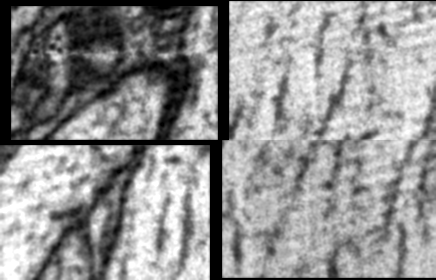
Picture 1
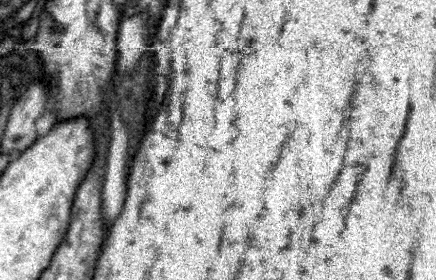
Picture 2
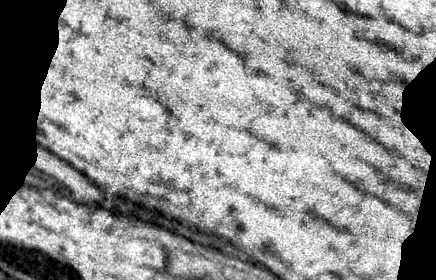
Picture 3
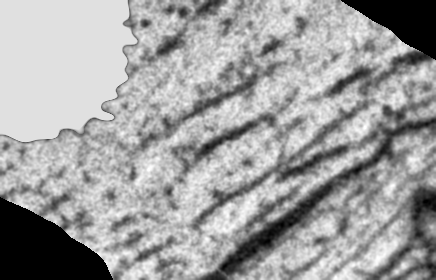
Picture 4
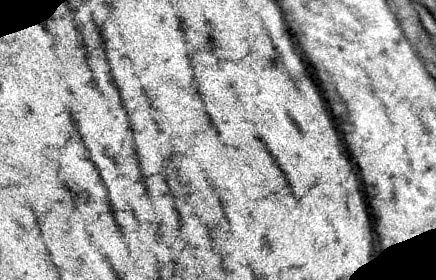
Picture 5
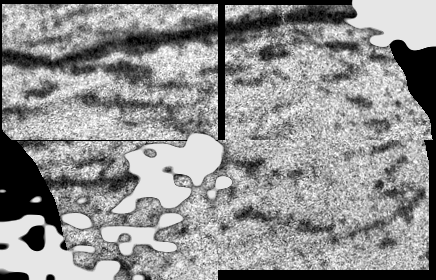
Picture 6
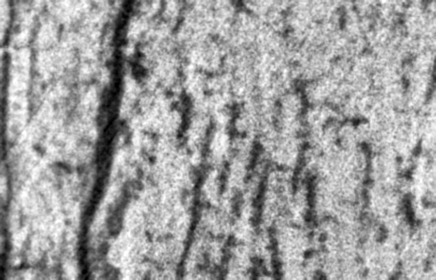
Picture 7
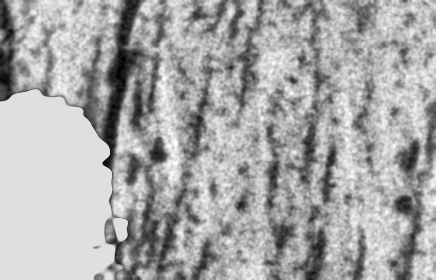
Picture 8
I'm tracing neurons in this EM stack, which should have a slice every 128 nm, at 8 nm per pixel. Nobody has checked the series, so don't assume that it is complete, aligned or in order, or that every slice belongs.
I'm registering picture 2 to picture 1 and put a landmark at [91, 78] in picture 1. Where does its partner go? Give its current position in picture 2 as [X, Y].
[80, 72]

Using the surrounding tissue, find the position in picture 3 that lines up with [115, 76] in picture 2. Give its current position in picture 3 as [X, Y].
[132, 225]

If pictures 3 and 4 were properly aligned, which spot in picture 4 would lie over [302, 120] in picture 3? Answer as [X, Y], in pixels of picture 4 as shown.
[243, 57]

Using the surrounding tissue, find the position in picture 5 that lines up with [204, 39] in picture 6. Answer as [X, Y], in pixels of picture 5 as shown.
[314, 95]

